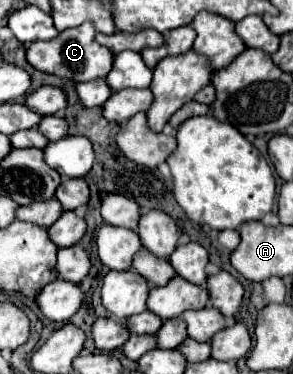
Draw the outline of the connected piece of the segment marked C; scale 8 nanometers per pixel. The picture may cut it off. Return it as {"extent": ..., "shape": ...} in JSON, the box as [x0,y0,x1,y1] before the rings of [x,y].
{"extent":[27,23,113,81],"shape":[[[83,23],[79,27],[61,31],[51,41],[31,43],[27,47],[27,61],[43,73],[51,73],[51,75],[65,77],[71,81],[91,81],[91,79],[105,77],[111,71],[113,55],[111,55],[111,51],[107,51],[107,47],[103,47],[95,41],[95,27],[91,23]]]}

